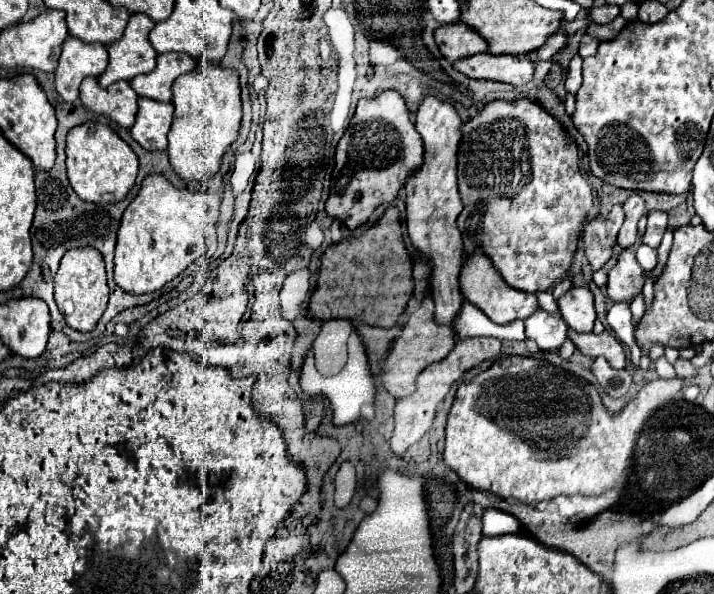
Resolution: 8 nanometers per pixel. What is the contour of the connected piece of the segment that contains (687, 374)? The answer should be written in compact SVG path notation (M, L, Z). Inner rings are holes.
M680 358L680 360L674 364L674 368L676 368L676 374L678 374L682 380L692 380L692 378L696 376L696 370L692 368L690 360Z

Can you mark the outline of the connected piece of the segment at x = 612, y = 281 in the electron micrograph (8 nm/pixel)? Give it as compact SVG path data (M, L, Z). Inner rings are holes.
M620 248L618 264L608 274L606 292L614 302L632 300L632 296L642 290L644 286L644 272L636 262L634 248Z

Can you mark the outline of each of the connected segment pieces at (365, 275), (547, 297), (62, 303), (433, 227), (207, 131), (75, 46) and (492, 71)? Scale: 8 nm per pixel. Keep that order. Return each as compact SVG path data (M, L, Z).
M390 206L360 238L344 238L324 250L318 286L310 296L308 308L310 316L318 320L346 318L368 326L392 328L398 324L398 318L412 296L412 288L412 260L402 238L400 210Z
M550 290L536 294L536 298L538 298L538 302L540 302L540 308L542 308L542 310L548 310L548 312L556 312L556 310L558 310L558 304L556 304L556 300L552 298Z
M74 248L68 250L62 260L58 274L54 278L54 298L58 310L64 314L66 324L78 332L92 332L102 318L108 302L108 284L104 272L104 260L94 248Z
M424 96L416 112L416 130L424 142L420 170L414 170L406 182L406 226L412 244L430 260L432 266L432 298L436 304L434 316L442 324L452 324L462 304L458 274L462 264L462 238L456 218L462 212L462 202L456 184L458 144L462 140L462 118L456 106L436 96Z
M204 60L192 74L176 78L172 84L174 122L168 132L168 160L184 182L208 180L220 170L222 156L238 140L242 120L240 82L236 70L220 68Z
M68 36L62 44L62 54L56 68L56 92L68 104L80 96L80 82L88 76L100 78L108 66L108 52L100 44L84 44Z
M474 54L472 58L460 58L454 68L468 78L486 78L522 86L532 78L534 66L526 56L494 56L494 54Z

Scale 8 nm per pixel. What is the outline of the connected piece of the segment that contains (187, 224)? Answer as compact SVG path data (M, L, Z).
M152 174L128 204L116 242L114 282L130 294L150 294L176 278L190 262L206 254L204 232L210 224L210 206L202 192L178 190L166 178Z

